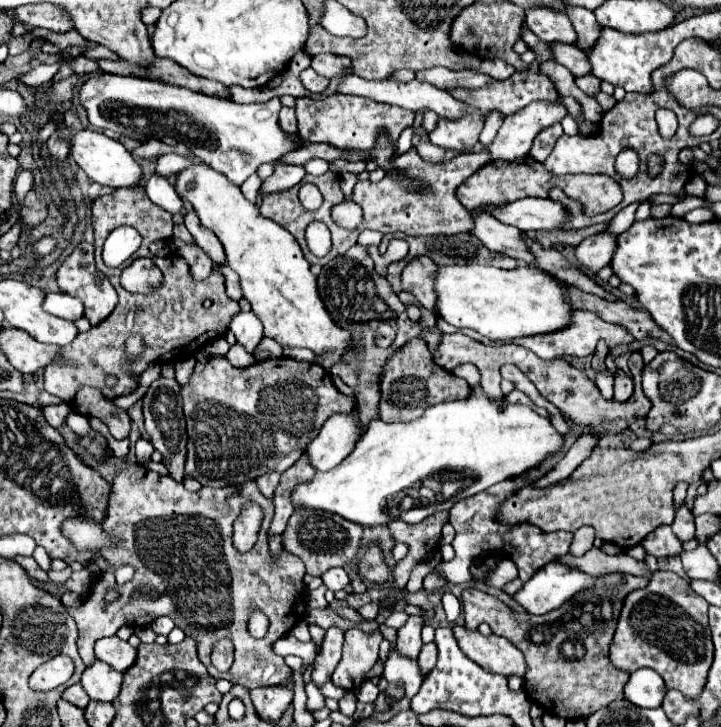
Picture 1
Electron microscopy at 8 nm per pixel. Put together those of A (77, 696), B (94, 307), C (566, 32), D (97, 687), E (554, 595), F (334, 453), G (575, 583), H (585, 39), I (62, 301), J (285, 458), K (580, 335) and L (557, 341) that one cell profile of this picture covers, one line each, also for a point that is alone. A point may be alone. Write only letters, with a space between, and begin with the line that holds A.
A
B
C
D
E G
F
H
I
J
K L

